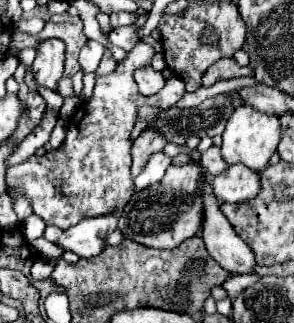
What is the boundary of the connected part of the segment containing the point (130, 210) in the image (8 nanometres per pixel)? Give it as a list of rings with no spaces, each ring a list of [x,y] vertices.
[[[188,162],[184,166],[170,164],[158,184],[136,192],[118,218],[118,230],[124,234],[124,238],[150,248],[176,248],[186,238],[196,236],[202,218],[200,190],[196,190],[196,182],[202,172],[202,166],[196,162]]]

